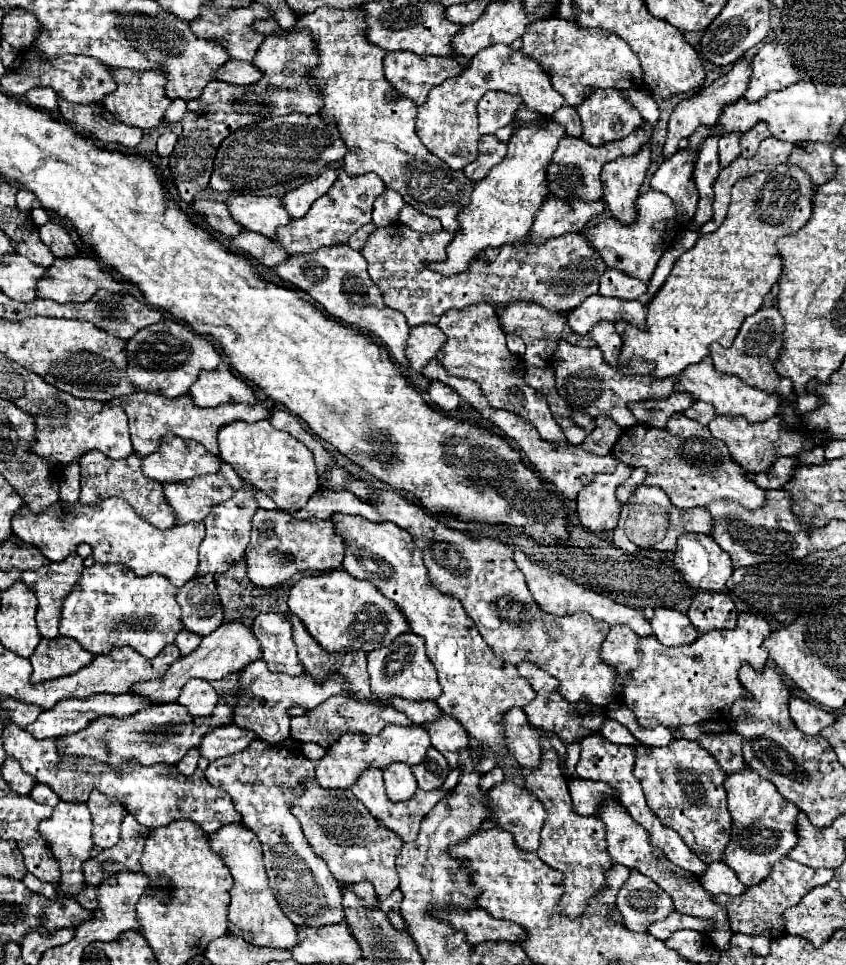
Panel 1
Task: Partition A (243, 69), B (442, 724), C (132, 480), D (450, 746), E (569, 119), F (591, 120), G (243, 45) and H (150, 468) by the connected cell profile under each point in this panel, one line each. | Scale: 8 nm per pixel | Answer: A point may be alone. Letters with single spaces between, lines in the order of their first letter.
A
B D
C
E
F
G
H

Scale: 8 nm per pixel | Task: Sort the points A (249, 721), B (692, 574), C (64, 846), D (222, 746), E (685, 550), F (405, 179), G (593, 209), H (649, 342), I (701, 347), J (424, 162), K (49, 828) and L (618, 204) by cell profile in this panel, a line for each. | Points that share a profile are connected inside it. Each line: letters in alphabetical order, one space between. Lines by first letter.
A
B E
C K
D
F J
G
H I
L

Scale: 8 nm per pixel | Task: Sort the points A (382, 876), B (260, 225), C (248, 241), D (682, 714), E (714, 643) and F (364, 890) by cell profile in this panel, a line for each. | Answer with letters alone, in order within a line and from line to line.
A
B
C
D E
F

